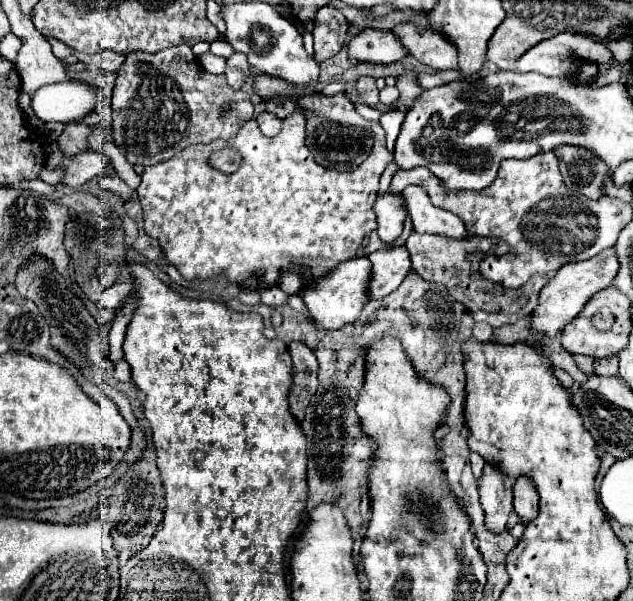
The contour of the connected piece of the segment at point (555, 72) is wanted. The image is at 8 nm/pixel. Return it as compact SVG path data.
M562 32L554 38L548 38L542 44L536 44L534 48L530 48L530 52L526 52L526 56L522 56L522 60L518 60L518 72L538 72L544 76L558 76L558 78L570 78L576 74L578 62L580 60L588 60L592 64L604 64L612 60L612 52L606 48L606 44L592 40L588 36L582 34L572 34L572 32Z

